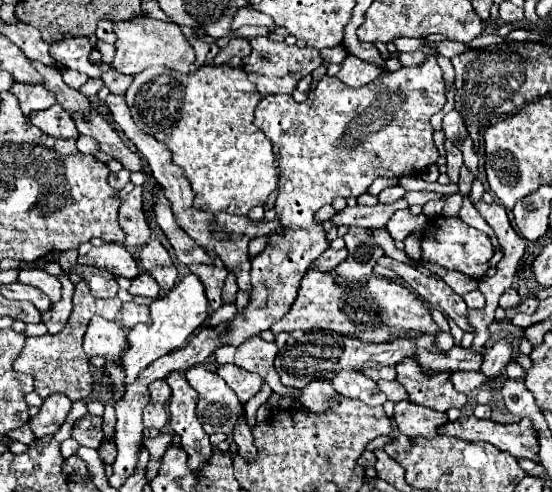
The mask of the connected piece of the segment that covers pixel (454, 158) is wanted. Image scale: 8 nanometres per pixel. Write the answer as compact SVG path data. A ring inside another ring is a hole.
M444 142L444 150L446 150L446 168L448 168L448 176L450 176L450 182L458 182L458 170L460 166L464 164L462 162L462 154L460 150L452 144L452 142Z

